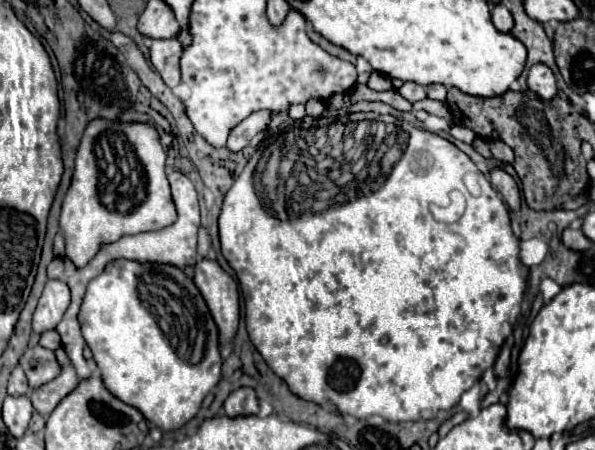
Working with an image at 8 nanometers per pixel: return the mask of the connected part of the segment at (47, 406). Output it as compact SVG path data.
M59 348L55 354L57 354L59 362L63 362L63 374L59 374L59 378L55 378L55 380L51 380L51 382L35 388L35 390L31 392L31 396L29 396L31 402L33 402L33 408L35 408L43 418L47 418L47 416L55 410L55 406L79 384L79 376L77 376L77 372L73 370L73 366L67 362L65 350Z

